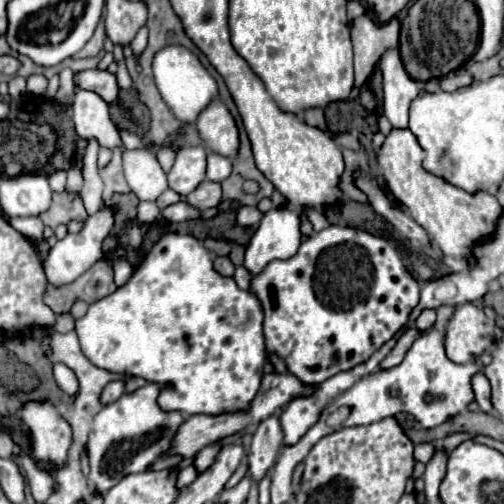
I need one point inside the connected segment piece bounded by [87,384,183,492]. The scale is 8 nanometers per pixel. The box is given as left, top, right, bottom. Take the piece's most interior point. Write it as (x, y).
(128, 435)

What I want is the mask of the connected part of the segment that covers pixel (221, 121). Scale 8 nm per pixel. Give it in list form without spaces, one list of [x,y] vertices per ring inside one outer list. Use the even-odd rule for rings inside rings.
[[[213,98],[207,108],[197,118],[197,130],[203,142],[217,154],[233,158],[239,148],[239,134],[233,116],[227,106],[217,98]]]

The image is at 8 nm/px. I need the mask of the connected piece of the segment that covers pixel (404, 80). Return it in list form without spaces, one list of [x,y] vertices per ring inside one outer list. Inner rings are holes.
[[[391,48],[379,62],[383,74],[383,114],[393,128],[405,128],[409,122],[409,104],[419,94],[419,82],[413,80],[401,62],[399,48]]]

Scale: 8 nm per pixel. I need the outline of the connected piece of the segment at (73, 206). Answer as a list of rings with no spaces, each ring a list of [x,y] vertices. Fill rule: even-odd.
[[[61,192],[61,194],[55,194],[53,196],[53,204],[47,212],[43,212],[43,222],[45,226],[51,226],[51,228],[57,228],[59,224],[69,224],[71,220],[85,220],[87,214],[85,214],[85,208],[83,208],[83,202],[79,198],[79,194],[75,192]]]

